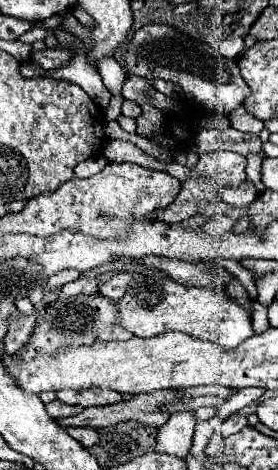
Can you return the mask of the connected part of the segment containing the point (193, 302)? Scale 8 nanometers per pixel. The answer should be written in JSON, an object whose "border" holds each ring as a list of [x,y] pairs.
{"border":[[[147,274],[145,282],[131,284],[127,294],[119,300],[117,310],[121,326],[141,338],[153,338],[163,332],[177,330],[193,338],[235,348],[253,334],[249,312],[225,292],[211,288],[187,288],[171,278],[157,280],[151,274]]]}

